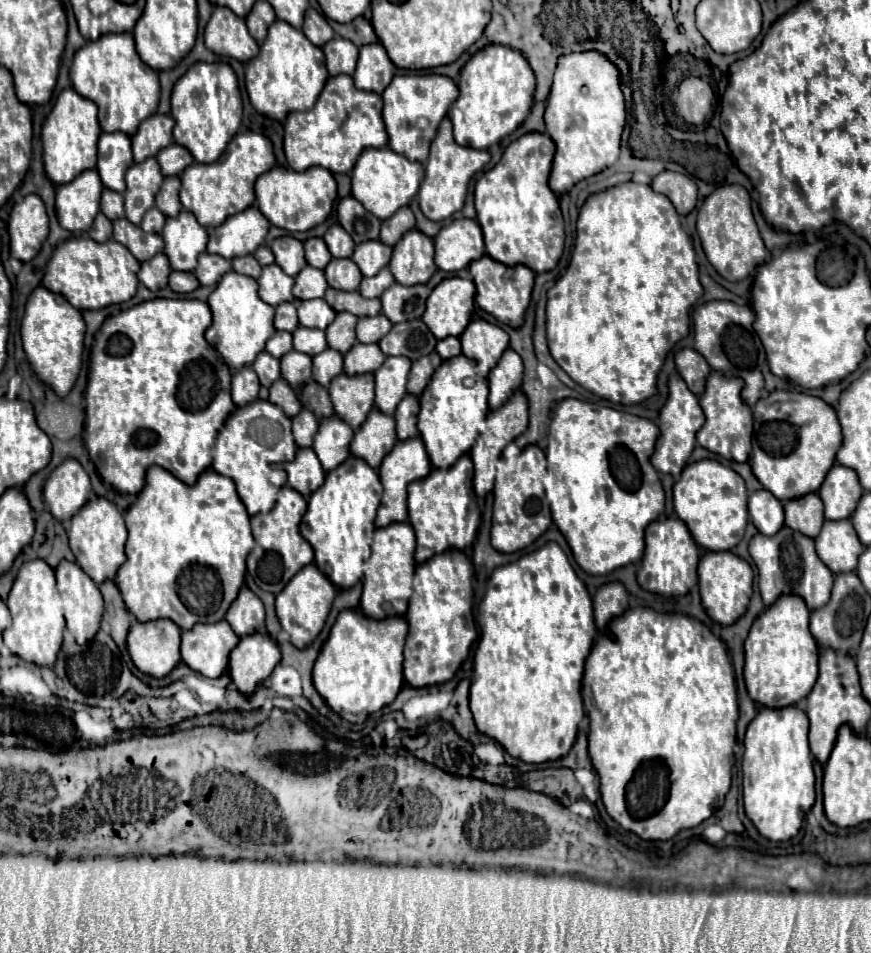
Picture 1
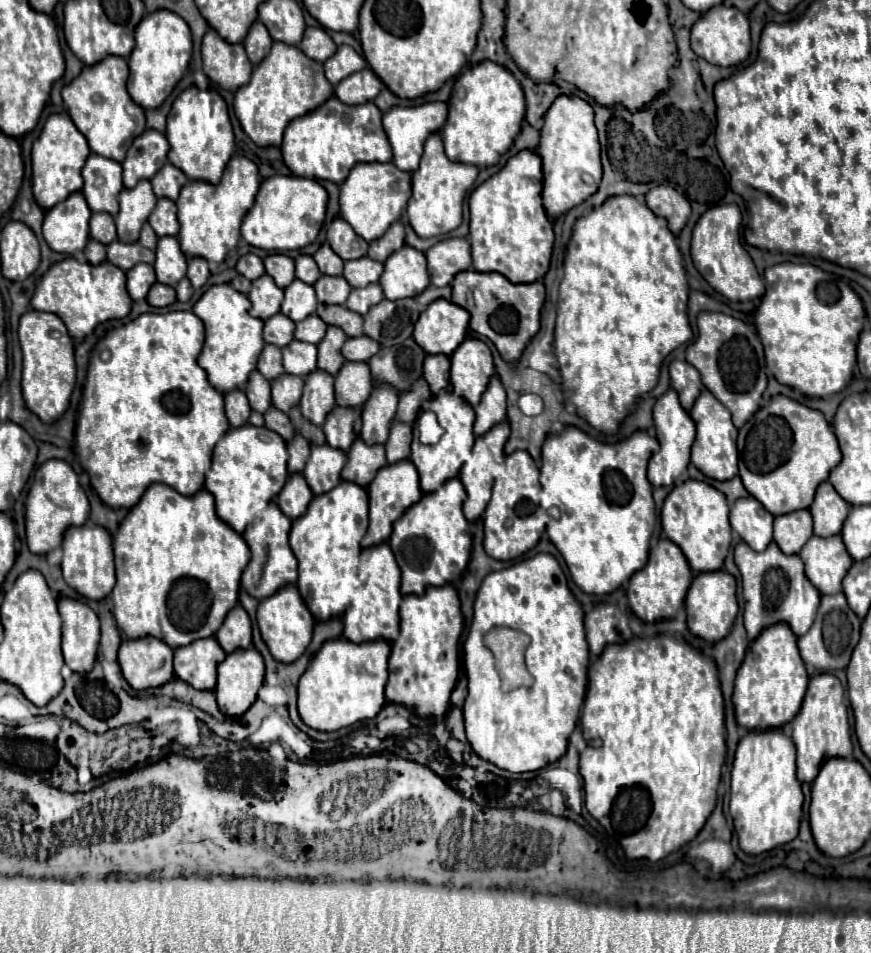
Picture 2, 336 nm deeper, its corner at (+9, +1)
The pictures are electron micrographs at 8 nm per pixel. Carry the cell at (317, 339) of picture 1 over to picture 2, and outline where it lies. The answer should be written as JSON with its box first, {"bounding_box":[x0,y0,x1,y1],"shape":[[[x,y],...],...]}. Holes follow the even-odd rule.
{"bounding_box":[284,340,316,376],"shape":[[[292,340],[284,350],[284,370],[288,374],[306,376],[310,370],[316,370],[316,346],[302,340]]]}

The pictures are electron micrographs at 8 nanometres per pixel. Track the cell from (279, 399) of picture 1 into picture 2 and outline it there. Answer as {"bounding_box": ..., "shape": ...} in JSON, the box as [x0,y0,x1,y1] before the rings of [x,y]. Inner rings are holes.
{"bounding_box":[264,406,294,440],"shape":[[[270,406],[264,414],[264,420],[266,420],[266,428],[284,436],[284,440],[290,440],[294,436],[294,426],[290,424],[290,418],[282,410]]]}

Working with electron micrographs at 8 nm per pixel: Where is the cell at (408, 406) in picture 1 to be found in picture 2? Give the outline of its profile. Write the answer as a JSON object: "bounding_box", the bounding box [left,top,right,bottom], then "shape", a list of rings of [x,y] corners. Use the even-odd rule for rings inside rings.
{"bounding_box":[386,420,412,462],"shape":[[[394,420],[390,426],[390,436],[386,440],[386,458],[390,462],[398,462],[410,456],[410,442],[412,442],[412,426],[400,420]]]}

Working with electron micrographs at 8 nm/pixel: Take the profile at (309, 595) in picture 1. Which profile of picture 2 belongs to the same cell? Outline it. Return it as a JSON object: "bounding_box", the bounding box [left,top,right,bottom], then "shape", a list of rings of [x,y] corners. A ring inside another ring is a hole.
{"bounding_box":[256,584,316,664],"shape":[[[288,584],[284,588],[276,590],[270,598],[260,600],[256,620],[258,620],[258,626],[260,626],[260,634],[262,634],[264,642],[268,644],[272,656],[278,658],[278,662],[284,662],[284,664],[290,664],[298,656],[304,654],[304,650],[310,644],[312,628],[314,628],[314,622],[316,622],[294,584]]]}

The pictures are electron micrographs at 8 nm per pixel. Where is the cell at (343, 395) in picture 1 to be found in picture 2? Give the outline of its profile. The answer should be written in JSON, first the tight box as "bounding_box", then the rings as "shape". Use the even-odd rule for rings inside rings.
{"bounding_box":[322,406,362,450],"shape":[[[334,406],[334,410],[326,416],[322,424],[326,442],[330,446],[338,446],[340,450],[348,450],[350,442],[358,438],[362,428],[362,410],[360,408],[342,408]]]}

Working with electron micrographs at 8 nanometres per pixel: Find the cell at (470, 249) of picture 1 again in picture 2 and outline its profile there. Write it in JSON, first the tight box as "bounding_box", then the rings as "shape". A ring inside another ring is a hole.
{"bounding_box":[426,238,472,286],"shape":[[[446,238],[426,250],[428,274],[434,286],[452,284],[454,276],[472,268],[470,244],[466,238]]]}

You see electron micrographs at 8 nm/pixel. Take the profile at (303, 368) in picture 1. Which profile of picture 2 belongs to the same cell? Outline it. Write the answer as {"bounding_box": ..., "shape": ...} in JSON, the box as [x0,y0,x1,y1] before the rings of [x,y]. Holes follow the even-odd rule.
{"bounding_box":[272,374,304,412],"shape":[[[282,374],[276,380],[272,380],[272,404],[278,406],[278,410],[288,412],[292,406],[300,402],[304,380],[294,374]]]}

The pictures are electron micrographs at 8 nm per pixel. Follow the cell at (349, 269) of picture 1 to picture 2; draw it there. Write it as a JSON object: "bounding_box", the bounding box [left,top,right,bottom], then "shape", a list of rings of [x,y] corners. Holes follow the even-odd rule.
{"bounding_box":[314,276,352,304],"shape":[[[320,276],[318,282],[314,284],[318,302],[326,304],[344,304],[352,286],[346,282],[344,276]]]}

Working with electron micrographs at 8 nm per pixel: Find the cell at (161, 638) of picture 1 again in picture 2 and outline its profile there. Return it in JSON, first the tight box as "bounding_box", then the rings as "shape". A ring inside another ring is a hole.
{"bounding_box":[118,636,174,690],"shape":[[[154,636],[126,638],[120,644],[118,662],[134,690],[158,688],[174,678],[172,648]]]}

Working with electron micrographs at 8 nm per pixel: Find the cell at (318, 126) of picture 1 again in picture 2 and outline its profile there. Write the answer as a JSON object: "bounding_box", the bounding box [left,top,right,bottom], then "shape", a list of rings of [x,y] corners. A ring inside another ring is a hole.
{"bounding_box":[282,96,392,184],"shape":[[[330,96],[322,106],[288,124],[282,142],[284,162],[296,176],[340,184],[356,162],[388,162],[392,158],[380,118],[382,112],[374,102],[348,106],[336,96]]]}

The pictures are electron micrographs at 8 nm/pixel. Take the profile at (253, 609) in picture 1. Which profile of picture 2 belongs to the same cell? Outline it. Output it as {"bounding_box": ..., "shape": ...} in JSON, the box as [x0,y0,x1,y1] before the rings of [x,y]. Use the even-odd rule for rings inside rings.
{"bounding_box":[216,604,252,654],"shape":[[[238,604],[230,614],[226,616],[226,622],[216,632],[218,644],[230,654],[238,648],[250,648],[252,646],[252,624],[246,614],[246,610]]]}

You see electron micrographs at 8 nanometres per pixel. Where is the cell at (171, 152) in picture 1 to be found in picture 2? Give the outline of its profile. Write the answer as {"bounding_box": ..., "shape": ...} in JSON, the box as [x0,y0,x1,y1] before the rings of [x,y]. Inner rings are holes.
{"bounding_box":[150,162,188,198],"shape":[[[166,162],[152,178],[150,178],[152,186],[154,186],[154,194],[158,198],[178,198],[178,190],[188,182],[188,176],[176,168],[174,164]]]}

